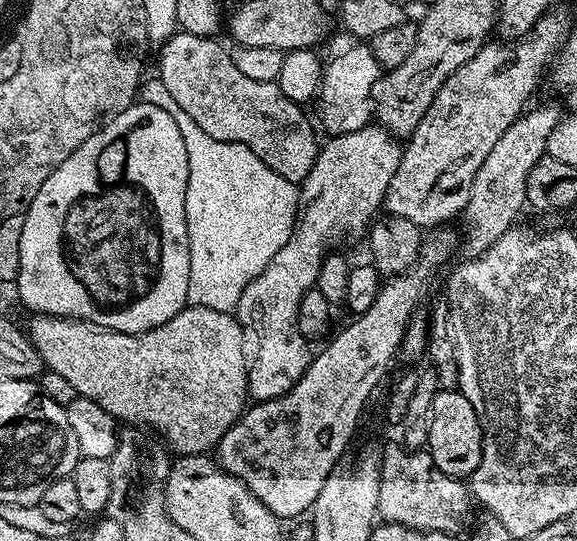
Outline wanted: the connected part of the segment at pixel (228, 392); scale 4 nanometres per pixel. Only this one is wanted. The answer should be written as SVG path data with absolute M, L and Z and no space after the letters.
M190 305L181 309L172 319L168 319L168 323L160 323L160 327L149 329L146 333L113 333L111 329L92 327L87 321L73 321L71 317L34 315L29 319L31 321L28 336L31 343L36 347L36 351L42 356L43 366L49 367L56 375L64 375L64 379L68 379L68 383L72 383L77 396L92 399L97 405L104 407L104 411L108 411L119 422L130 427L149 427L166 442L175 454L209 454L222 440L223 435L229 431L231 425L238 422L238 418L242 416L247 408L248 360L246 361L245 355L242 354L242 333L244 334L244 329L233 312Z

